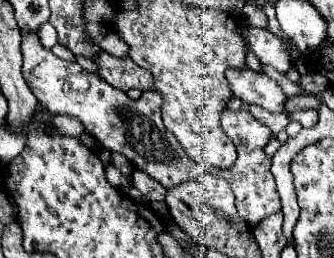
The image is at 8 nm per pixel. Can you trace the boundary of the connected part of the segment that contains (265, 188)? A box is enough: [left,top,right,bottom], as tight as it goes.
[217,109,281,227]

